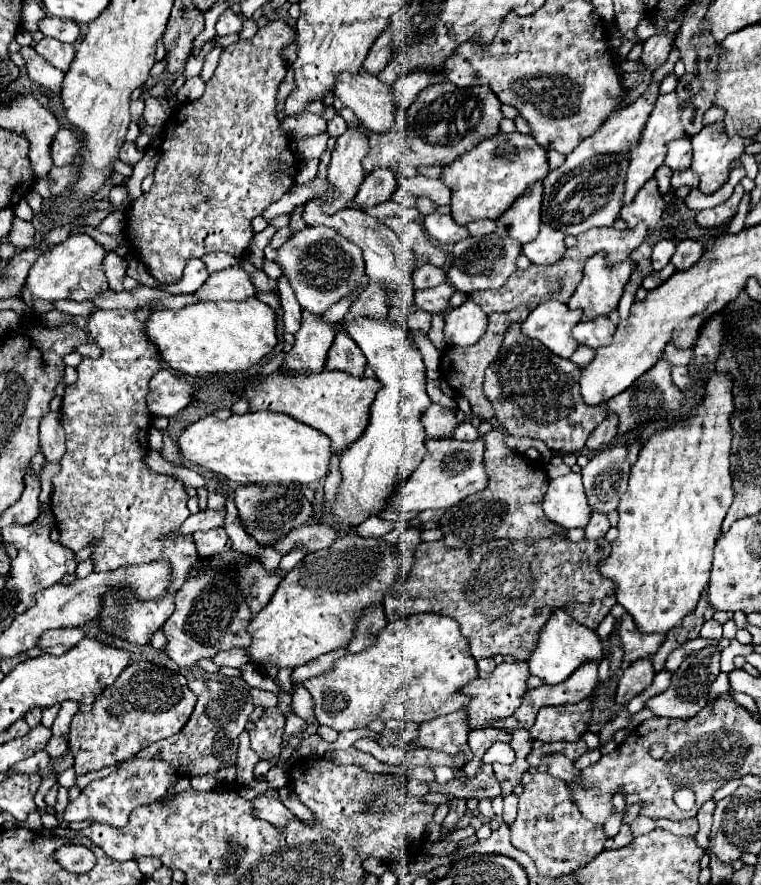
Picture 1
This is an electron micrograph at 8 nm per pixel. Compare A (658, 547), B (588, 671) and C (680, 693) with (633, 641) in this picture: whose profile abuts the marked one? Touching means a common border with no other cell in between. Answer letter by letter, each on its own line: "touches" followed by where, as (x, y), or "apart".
A: touches (639, 630)
B: apart
C: apart

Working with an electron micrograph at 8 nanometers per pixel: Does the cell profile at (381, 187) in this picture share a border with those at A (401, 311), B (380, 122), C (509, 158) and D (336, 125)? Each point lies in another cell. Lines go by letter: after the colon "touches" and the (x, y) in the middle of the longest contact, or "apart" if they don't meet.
A: touches (357, 208)
B: apart
C: apart
D: apart

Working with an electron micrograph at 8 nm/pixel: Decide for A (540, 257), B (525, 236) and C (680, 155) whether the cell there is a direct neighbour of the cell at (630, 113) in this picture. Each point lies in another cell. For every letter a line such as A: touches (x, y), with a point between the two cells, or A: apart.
A: touches (555, 228)
B: touches (542, 201)
C: apart

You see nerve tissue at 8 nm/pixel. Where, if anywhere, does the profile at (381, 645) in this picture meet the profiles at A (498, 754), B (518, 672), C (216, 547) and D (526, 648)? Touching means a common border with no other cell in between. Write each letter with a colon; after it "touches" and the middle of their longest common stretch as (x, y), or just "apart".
A: apart
B: touches (468, 693)
C: apart
D: touches (454, 620)

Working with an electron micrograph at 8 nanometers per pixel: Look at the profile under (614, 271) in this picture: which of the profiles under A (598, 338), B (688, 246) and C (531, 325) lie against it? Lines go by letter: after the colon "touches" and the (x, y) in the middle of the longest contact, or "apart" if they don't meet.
A: touches (594, 318)
B: apart
C: touches (575, 309)

